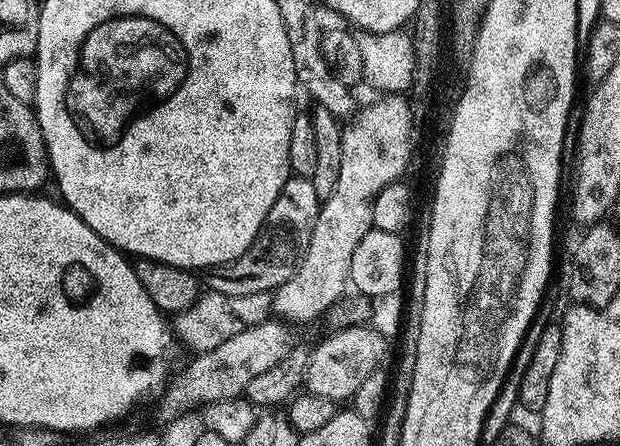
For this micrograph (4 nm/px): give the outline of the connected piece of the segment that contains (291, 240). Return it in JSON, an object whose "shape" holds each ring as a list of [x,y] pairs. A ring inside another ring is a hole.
{"shape":[[[290,175],[284,182],[284,190],[280,190],[272,210],[268,210],[268,218],[264,218],[264,226],[258,231],[252,246],[248,246],[248,250],[244,250],[240,258],[220,264],[205,273],[204,280],[209,291],[229,296],[273,293],[284,282],[288,282],[288,278],[292,278],[298,268],[302,255],[308,250],[312,226],[316,226],[319,207],[320,201],[311,177]]]}

